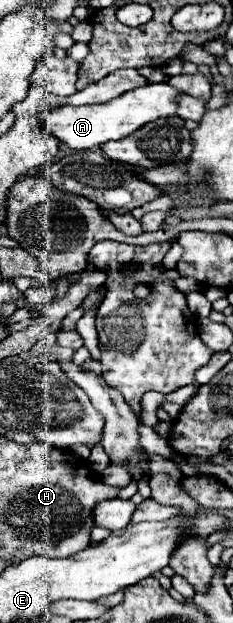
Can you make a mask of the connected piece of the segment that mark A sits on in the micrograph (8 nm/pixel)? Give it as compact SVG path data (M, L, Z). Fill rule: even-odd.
M149 83L145 87L127 91L107 103L83 105L83 107L67 105L67 107L47 109L47 113L41 113L41 121L43 121L43 129L47 129L47 133L51 133L55 139L63 141L65 145L69 145L75 151L85 151L85 149L99 147L111 139L113 141L123 139L149 121L175 115L177 113L177 101L175 101L177 95L179 95L179 91L167 83Z

